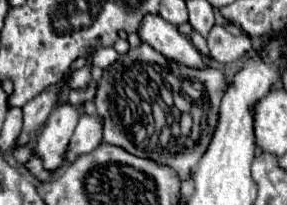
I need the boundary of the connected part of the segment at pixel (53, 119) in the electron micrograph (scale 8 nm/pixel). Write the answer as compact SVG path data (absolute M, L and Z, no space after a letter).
M60 103L48 117L42 131L38 133L36 153L40 155L44 169L50 171L52 175L56 175L66 165L64 153L68 149L68 143L78 119L80 119L80 113L76 111L74 105Z

